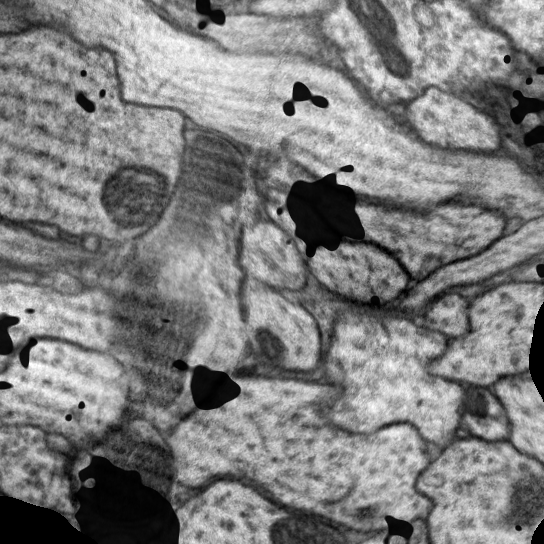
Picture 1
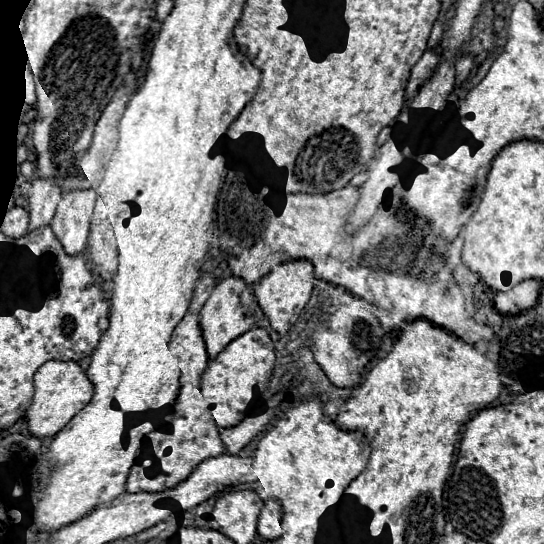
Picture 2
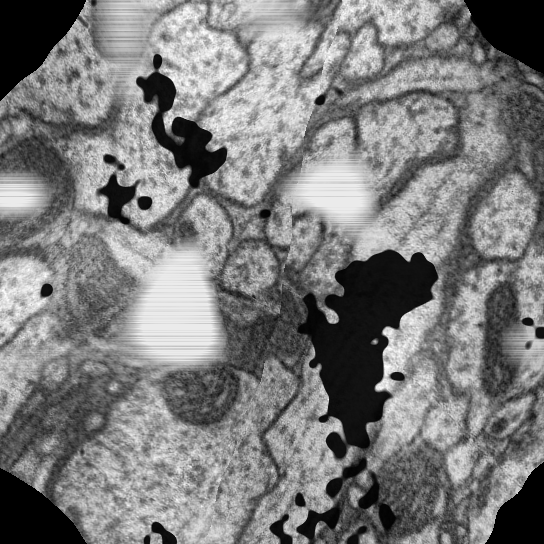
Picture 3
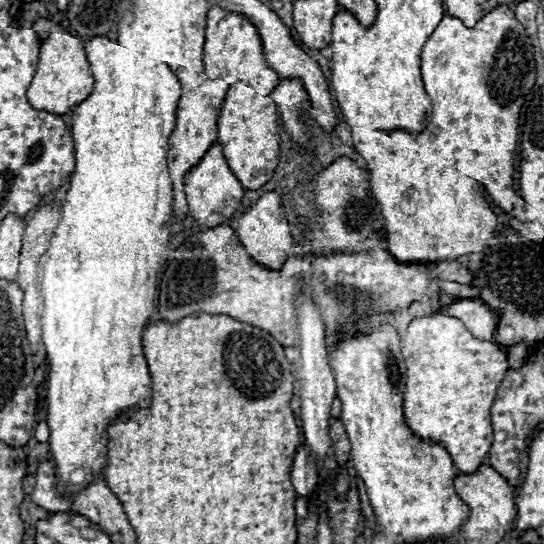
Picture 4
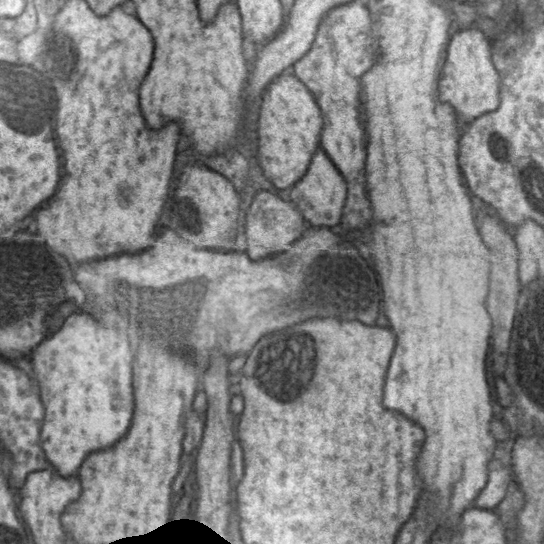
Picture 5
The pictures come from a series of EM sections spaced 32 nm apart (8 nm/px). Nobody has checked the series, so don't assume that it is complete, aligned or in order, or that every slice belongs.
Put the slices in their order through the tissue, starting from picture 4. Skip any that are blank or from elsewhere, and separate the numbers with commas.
4, 2, 5, 1, 3

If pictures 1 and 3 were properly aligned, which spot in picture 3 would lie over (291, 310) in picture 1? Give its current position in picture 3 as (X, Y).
(222, 239)

